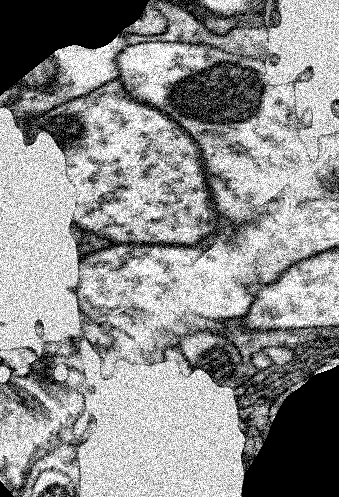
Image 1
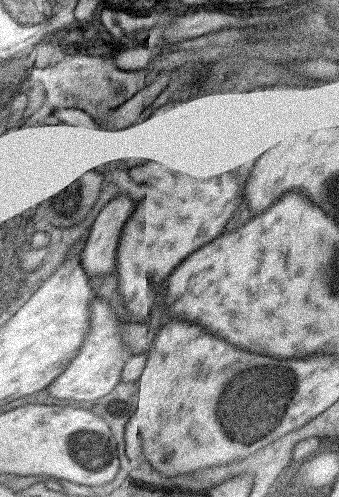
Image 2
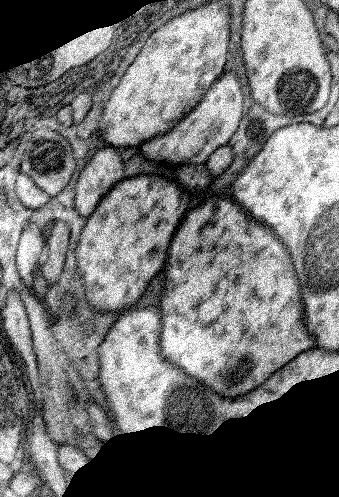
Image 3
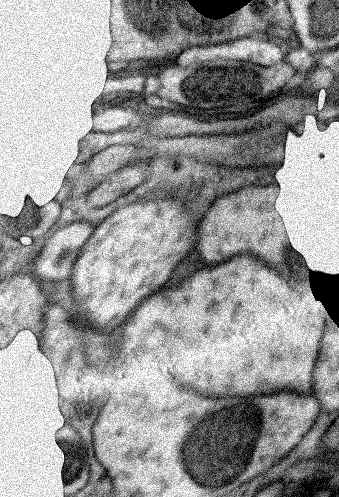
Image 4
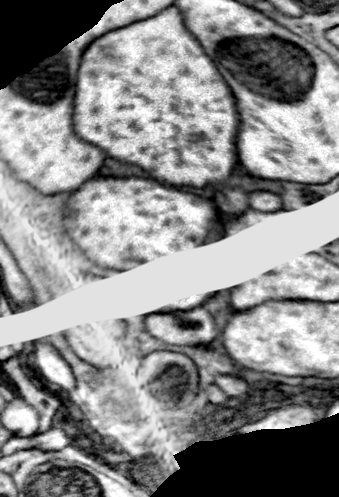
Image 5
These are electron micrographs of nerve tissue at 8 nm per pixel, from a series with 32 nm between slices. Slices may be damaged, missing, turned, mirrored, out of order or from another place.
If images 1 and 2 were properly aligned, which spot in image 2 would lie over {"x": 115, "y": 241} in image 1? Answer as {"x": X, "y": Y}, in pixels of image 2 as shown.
{"x": 223, "y": 233}

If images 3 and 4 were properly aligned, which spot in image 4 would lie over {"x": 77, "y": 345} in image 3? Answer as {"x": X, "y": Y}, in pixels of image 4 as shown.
{"x": 208, "y": 176}

